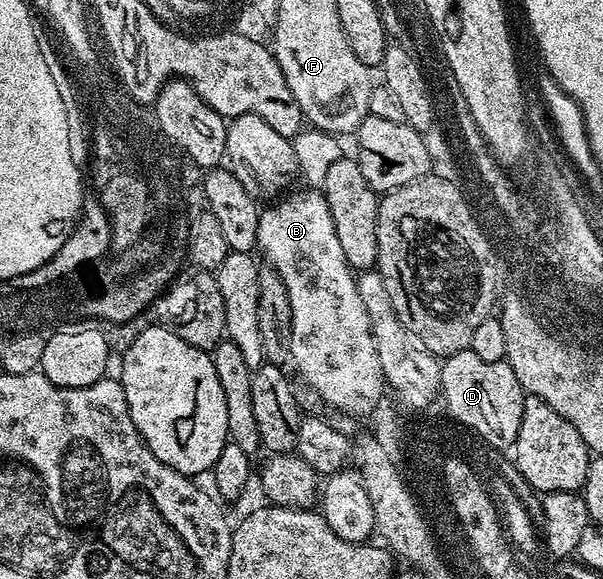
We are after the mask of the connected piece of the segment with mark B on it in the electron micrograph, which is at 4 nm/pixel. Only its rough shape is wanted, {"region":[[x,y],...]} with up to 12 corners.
{"region":[[322,189],[260,213],[290,361],[327,408],[385,394]]}

